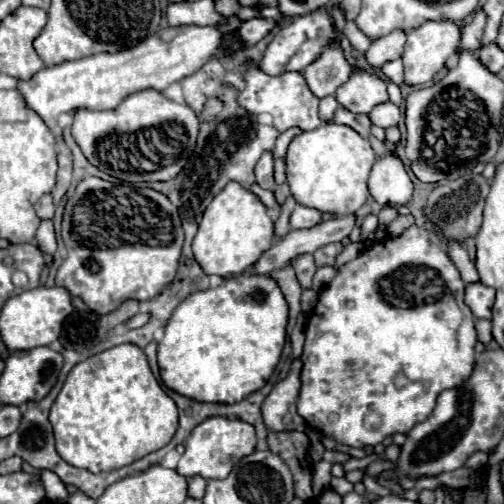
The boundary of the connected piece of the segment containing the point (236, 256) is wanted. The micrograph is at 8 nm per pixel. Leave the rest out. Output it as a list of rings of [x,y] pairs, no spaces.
[[[228,183],[206,207],[198,233],[192,241],[194,259],[208,275],[220,275],[224,279],[240,275],[252,267],[264,251],[274,243],[274,223],[266,213],[260,199],[238,183]]]

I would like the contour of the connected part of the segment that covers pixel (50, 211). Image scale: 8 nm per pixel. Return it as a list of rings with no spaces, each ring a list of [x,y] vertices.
[[[44,195],[36,203],[36,213],[40,219],[52,219],[54,217],[54,205],[52,205],[52,195]]]

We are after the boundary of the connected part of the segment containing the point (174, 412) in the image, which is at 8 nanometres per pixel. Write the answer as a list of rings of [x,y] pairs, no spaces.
[[[126,343],[78,363],[68,373],[50,409],[50,423],[60,457],[70,465],[100,473],[162,449],[176,433],[178,409],[152,375],[144,351]]]

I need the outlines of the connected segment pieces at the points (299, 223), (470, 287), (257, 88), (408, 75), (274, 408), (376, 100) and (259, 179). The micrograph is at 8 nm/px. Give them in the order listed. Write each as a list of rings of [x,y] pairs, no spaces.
[[[296,205],[292,217],[290,217],[290,227],[292,229],[310,229],[312,225],[318,225],[322,221],[322,213],[304,205]]]
[[[468,283],[466,285],[466,305],[472,309],[474,317],[490,319],[492,317],[492,303],[494,303],[494,289],[482,283]]]
[[[250,69],[246,73],[246,87],[238,95],[238,103],[248,109],[250,113],[268,113],[274,119],[274,127],[278,131],[286,131],[290,127],[298,127],[302,131],[310,131],[320,127],[320,117],[318,117],[318,99],[314,93],[308,89],[306,79],[302,73],[282,73],[276,77],[270,77],[262,73],[260,69]]]
[[[426,21],[424,25],[412,29],[408,33],[406,45],[404,45],[404,83],[406,85],[424,85],[434,79],[434,75],[444,69],[446,61],[450,59],[452,53],[456,53],[460,43],[460,29],[452,21]]]
[[[300,361],[292,363],[286,379],[282,379],[262,403],[262,417],[272,431],[304,431],[306,423],[296,411],[300,389]]]
[[[362,69],[360,73],[352,73],[350,81],[338,87],[336,99],[352,113],[370,113],[376,105],[388,101],[386,81],[376,77],[372,71]]]
[[[266,151],[266,153],[260,157],[260,161],[258,161],[258,165],[256,165],[256,171],[254,171],[256,183],[258,183],[262,189],[268,189],[268,191],[274,191],[274,187],[276,187],[274,177],[272,177],[272,165],[274,165],[272,153]]]

